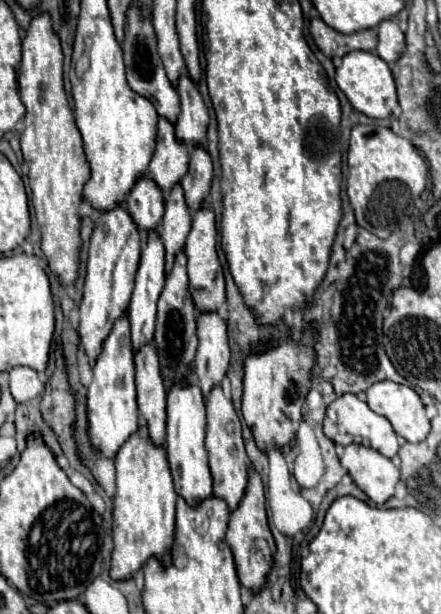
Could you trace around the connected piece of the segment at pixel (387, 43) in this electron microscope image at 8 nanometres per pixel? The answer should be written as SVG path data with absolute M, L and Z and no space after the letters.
M387 19L379 23L379 43L377 43L377 55L387 61L387 63L395 63L403 49L405 49L405 35L403 31L397 27L395 21Z

